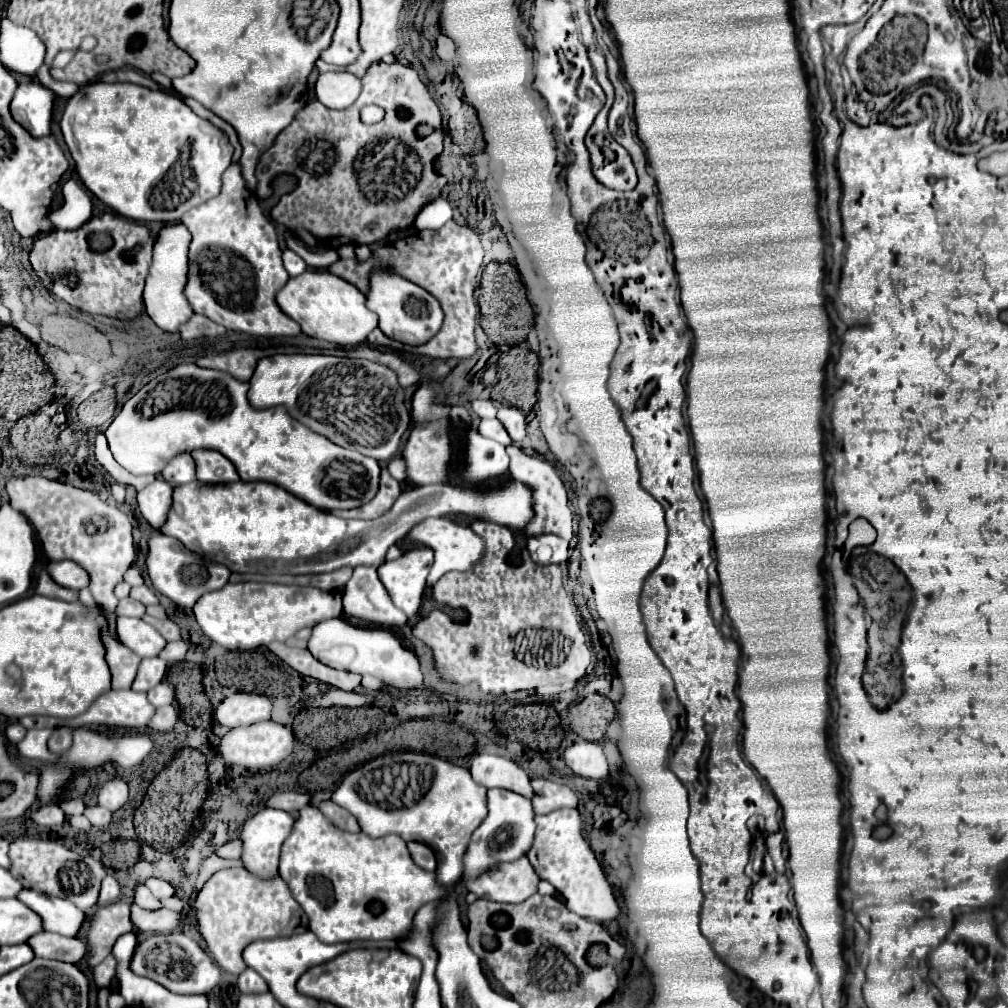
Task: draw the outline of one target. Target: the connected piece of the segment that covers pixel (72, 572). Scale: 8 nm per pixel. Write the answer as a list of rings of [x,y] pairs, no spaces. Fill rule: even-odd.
[[[71,560],[49,562],[47,572],[59,586],[65,586],[65,588],[81,590],[81,588],[85,588],[89,584],[89,578],[87,578],[85,570],[81,566],[77,566],[75,562],[71,562]]]

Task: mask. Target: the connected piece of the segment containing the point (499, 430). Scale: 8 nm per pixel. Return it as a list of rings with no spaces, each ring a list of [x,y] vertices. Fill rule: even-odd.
[[[481,420],[479,424],[479,434],[485,436],[485,438],[491,438],[491,440],[497,440],[505,446],[511,444],[511,438],[507,434],[507,430],[501,426],[499,420]]]

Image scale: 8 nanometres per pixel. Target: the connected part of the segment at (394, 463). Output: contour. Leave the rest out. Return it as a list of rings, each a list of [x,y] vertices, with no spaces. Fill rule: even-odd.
[[[403,456],[391,458],[387,470],[389,470],[389,474],[391,474],[393,478],[397,478],[399,482],[405,482],[405,480],[407,480],[407,464],[405,464],[405,458],[403,458]]]

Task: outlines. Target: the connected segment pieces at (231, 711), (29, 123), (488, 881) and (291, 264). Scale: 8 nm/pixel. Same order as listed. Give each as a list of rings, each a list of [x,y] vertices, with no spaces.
[[[237,692],[225,698],[215,708],[215,720],[227,728],[251,726],[255,722],[271,720],[271,710],[273,710],[273,704],[267,696]]]
[[[37,80],[21,82],[11,102],[13,118],[33,136],[47,136],[51,132],[55,92]]]
[[[521,858],[517,862],[501,864],[477,880],[463,878],[463,882],[467,884],[469,892],[477,894],[479,898],[503,904],[519,904],[537,892],[539,878],[529,860]]]
[[[285,250],[283,252],[283,264],[285,264],[285,270],[291,274],[291,276],[299,276],[307,270],[307,264],[305,260],[301,260],[293,250]]]

